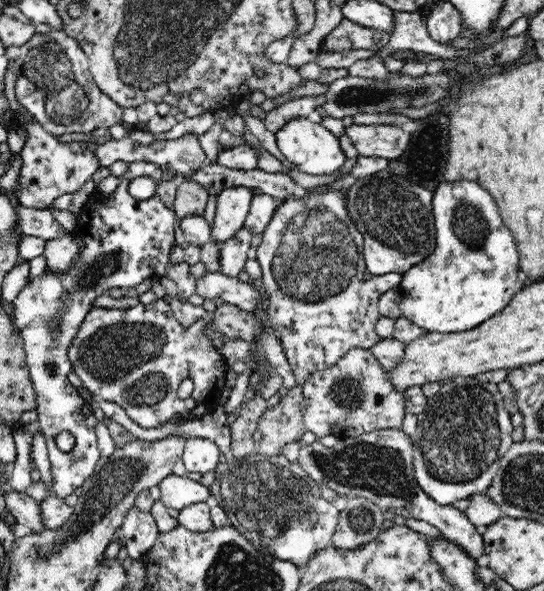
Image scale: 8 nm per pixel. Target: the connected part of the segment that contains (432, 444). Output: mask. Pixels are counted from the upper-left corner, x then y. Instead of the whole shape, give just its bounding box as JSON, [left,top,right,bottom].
[413,377,513,507]

